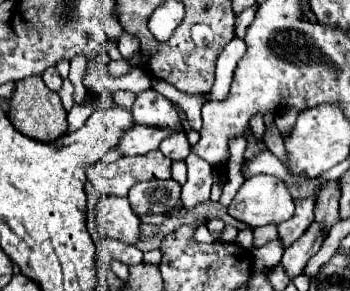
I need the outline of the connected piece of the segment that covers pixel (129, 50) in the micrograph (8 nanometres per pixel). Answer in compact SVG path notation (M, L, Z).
M123 34L117 44L119 44L119 52L121 52L121 56L123 56L125 60L133 58L133 54L139 52L139 42L137 42L135 38L131 38L129 34Z

